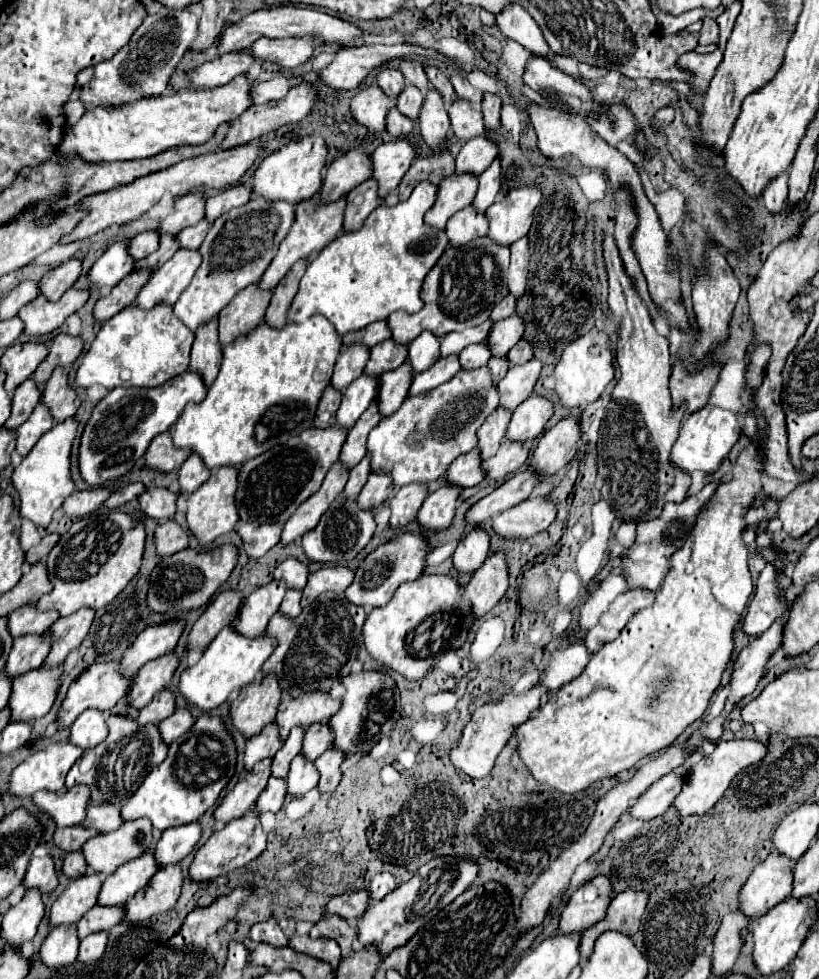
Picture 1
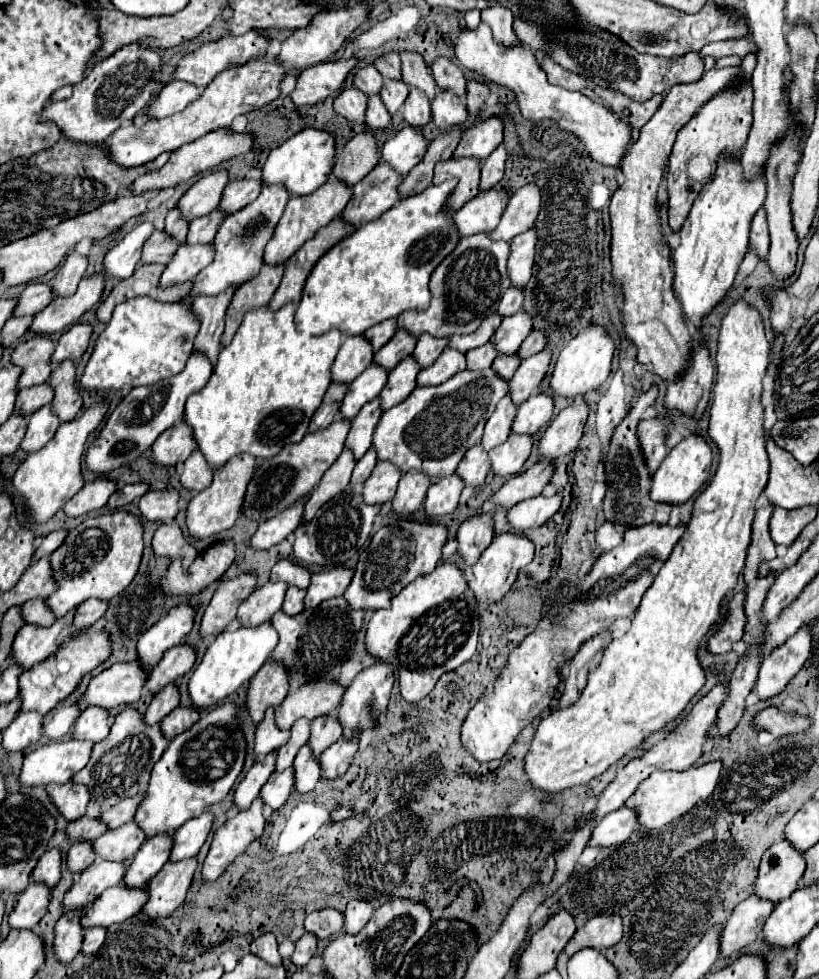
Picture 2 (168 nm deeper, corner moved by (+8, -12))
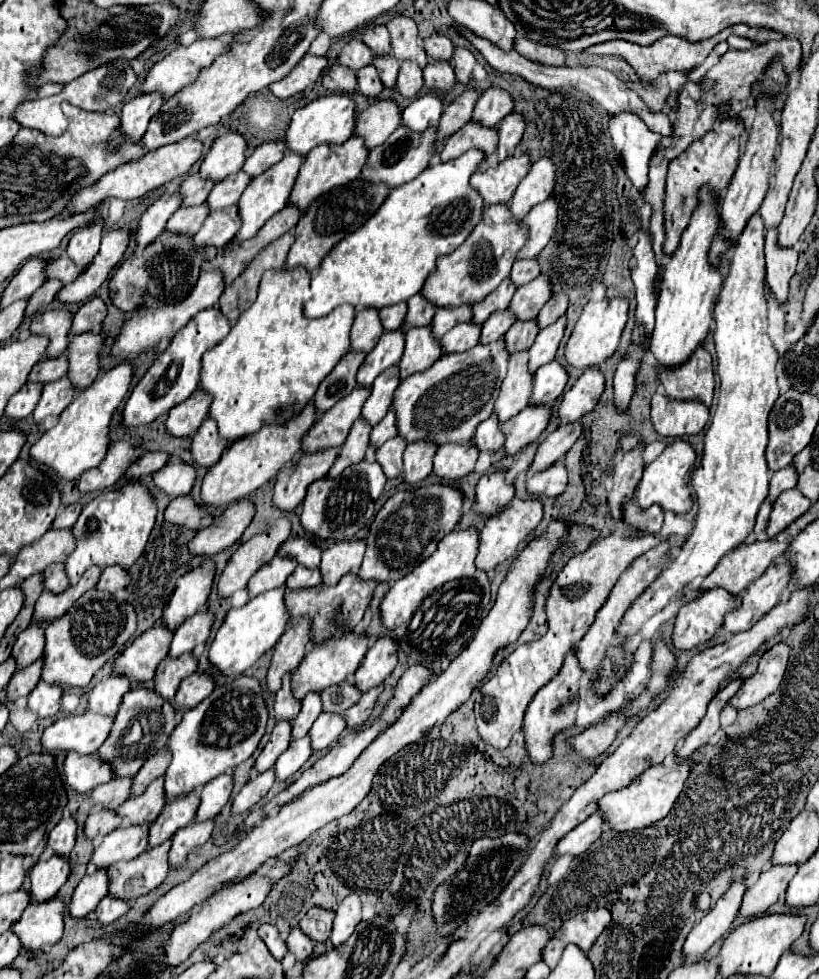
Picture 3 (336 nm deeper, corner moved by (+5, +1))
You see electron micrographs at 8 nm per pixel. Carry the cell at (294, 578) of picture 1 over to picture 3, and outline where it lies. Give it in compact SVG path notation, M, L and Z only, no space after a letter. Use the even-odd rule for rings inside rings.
M289 537L277 553L281 553L283 557L293 557L299 565L305 565L309 569L319 567L321 561L321 547L315 541L301 537Z

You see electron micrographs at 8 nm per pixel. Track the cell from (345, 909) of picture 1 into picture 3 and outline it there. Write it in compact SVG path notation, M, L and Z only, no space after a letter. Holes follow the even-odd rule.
M311 907L307 911L307 915L299 921L299 929L311 937L311 941L315 943L325 943L329 933L331 933L331 925L333 925L335 913L333 911L325 911L321 907Z

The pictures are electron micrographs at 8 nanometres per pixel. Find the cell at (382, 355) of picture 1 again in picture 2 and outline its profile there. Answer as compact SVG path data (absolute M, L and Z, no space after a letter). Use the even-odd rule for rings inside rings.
M398 330L396 336L374 354L374 364L382 366L386 372L390 372L398 362L412 356L414 346L416 346L416 338L410 336L408 332Z

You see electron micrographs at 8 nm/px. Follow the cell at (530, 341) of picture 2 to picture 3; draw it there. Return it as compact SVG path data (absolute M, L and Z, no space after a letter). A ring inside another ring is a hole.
M555 293L547 303L545 307L539 311L539 317L537 317L537 323L539 327L547 327L551 323L555 323L569 307L569 297L565 293Z

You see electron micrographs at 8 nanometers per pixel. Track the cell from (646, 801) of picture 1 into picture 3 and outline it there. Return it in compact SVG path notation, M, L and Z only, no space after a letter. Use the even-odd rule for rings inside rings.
M593 813L589 819L585 819L573 831L569 831L565 837L559 839L559 843L555 845L555 857L583 855L589 849L589 845L601 837L603 831L605 831L605 821L601 819L601 813Z

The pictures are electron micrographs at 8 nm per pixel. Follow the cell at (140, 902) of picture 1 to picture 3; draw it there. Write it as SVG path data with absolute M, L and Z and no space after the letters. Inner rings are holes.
M209 819L205 823L191 821L185 829L179 829L171 839L173 845L171 845L171 851L169 851L169 865L175 867L175 869L185 865L187 853L193 847L203 845L211 837L211 831L213 831L213 819Z

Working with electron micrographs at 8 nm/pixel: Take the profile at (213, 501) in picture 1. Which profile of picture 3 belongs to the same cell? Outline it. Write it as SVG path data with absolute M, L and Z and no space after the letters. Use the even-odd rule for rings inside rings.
M309 401L305 405L305 411L289 419L289 423L283 423L281 427L261 427L257 435L247 435L245 439L237 439L237 443L229 445L223 451L221 459L207 471L201 485L201 501L211 503L211 505L227 505L237 499L249 497L249 493L265 485L271 477L277 475L279 469L287 467L299 457L301 439L313 427L317 417L319 413L313 407L313 401Z

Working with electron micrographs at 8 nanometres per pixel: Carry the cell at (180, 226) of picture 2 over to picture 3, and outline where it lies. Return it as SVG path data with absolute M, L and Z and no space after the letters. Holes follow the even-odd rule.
M199 173L189 175L183 185L179 187L179 193L183 195L183 207L193 207L193 205L201 205L205 203L205 199L209 197L209 191L213 189L213 181L209 179L201 179Z

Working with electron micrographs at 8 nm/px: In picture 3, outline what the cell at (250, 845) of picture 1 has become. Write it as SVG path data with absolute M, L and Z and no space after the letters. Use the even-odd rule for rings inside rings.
M273 767L257 773L255 777L251 777L245 787L239 791L239 795L233 799L233 813L247 813L251 811L271 789L271 785L275 783L275 771Z

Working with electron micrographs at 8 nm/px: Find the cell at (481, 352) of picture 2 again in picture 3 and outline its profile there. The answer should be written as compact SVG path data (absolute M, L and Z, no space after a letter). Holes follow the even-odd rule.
M505 309L505 311L495 311L485 323L483 323L483 333L481 333L481 343L491 343L501 339L507 329L515 323L515 315Z

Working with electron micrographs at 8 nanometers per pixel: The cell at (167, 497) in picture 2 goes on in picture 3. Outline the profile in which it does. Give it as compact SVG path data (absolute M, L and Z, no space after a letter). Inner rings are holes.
M167 463L155 473L155 485L163 489L169 497L179 497L187 495L195 483L197 471L189 463Z

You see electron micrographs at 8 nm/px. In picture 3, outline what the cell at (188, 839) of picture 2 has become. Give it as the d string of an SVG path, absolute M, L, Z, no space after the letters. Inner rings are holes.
M225 773L219 775L217 779L209 781L203 789L201 789L201 805L197 811L197 821L207 821L213 819L223 805L229 801L231 797L231 789L233 789L233 775Z

